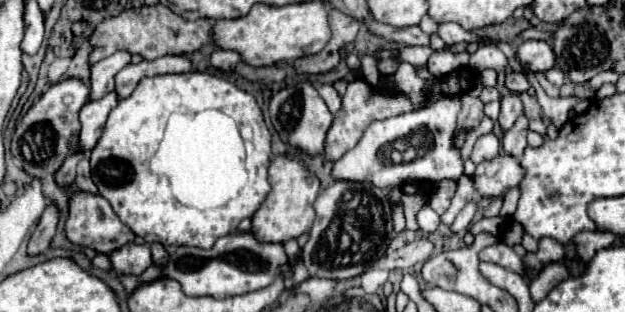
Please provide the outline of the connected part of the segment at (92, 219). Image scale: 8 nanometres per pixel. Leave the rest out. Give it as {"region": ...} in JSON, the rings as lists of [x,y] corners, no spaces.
{"region":[[[77,191],[69,197],[69,217],[65,223],[65,235],[71,243],[95,249],[97,253],[111,253],[135,239],[133,231],[125,223],[121,223],[121,219],[113,213],[105,197],[95,193],[85,193],[85,191]]]}

